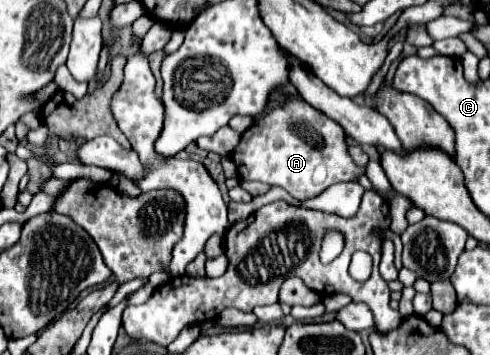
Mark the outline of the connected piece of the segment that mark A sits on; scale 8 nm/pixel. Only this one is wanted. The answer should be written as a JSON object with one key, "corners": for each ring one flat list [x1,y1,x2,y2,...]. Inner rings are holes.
{"corners":[[287,99,279,107,255,119,255,123,241,135,241,143,233,149,231,159,237,165,239,177,283,187,291,197,305,201,319,195,333,183,355,181,363,167,357,167,347,155,345,131,325,113,313,109,305,101],[301,129,311,129,323,137,323,145,311,145,301,137]]}

